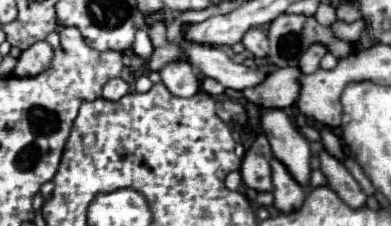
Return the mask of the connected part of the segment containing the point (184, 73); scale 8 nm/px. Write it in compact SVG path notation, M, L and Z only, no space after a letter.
M186 60L164 66L164 68L160 70L160 78L162 78L164 86L166 86L174 96L190 98L190 96L194 96L194 94L200 90L196 72L194 72L194 68L192 68Z

